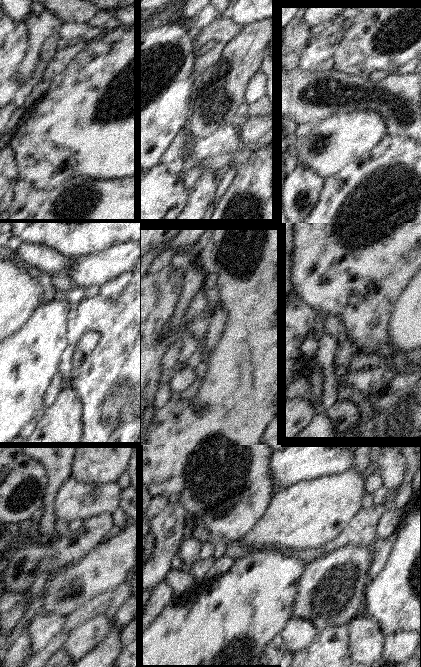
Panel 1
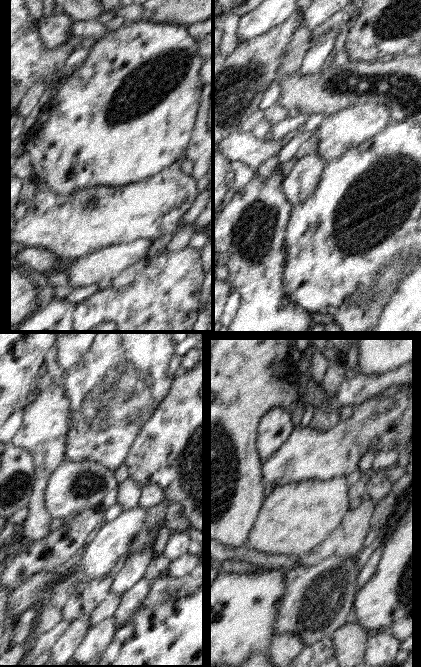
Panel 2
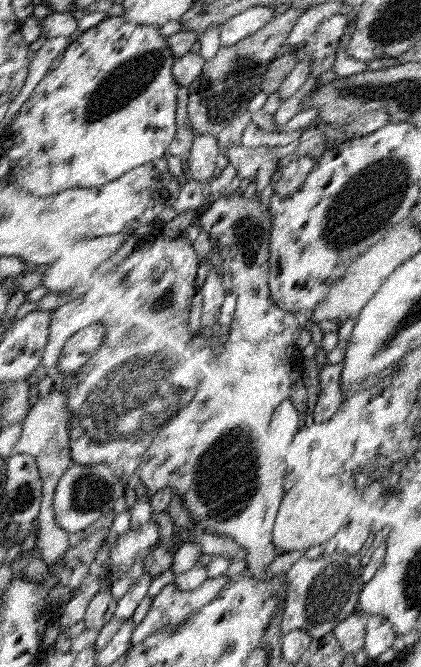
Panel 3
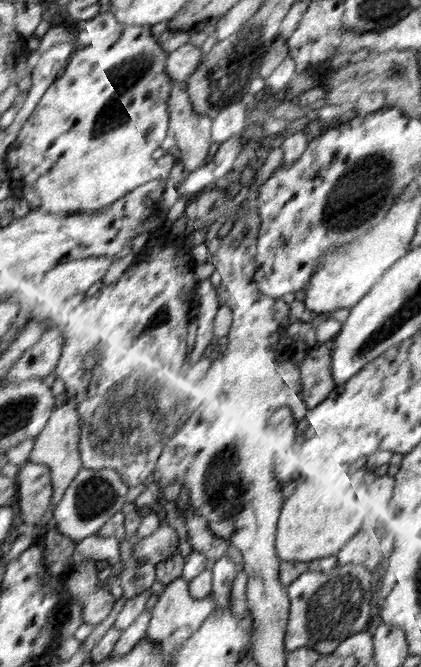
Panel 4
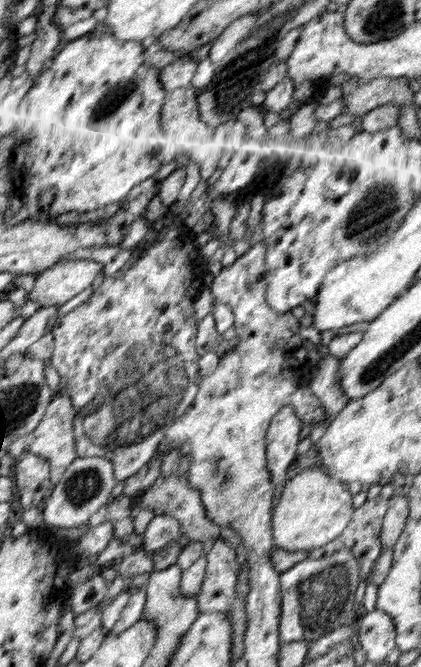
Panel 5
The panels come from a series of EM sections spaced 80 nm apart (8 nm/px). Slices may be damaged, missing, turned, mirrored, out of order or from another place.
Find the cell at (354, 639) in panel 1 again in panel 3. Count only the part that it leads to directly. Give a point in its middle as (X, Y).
(352, 632)

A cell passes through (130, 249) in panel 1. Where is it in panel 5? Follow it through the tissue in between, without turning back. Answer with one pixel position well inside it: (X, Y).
(62, 282)

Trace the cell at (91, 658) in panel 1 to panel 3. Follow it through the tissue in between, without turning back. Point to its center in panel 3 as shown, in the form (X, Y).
(126, 636)

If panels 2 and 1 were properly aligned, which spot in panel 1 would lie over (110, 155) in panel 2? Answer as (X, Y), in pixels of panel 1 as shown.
(94, 155)

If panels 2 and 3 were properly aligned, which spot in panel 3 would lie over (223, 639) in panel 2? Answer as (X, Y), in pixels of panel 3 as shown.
(238, 638)

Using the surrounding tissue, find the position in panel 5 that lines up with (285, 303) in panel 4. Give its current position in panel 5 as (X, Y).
(300, 319)

